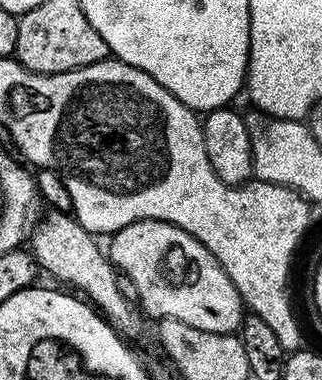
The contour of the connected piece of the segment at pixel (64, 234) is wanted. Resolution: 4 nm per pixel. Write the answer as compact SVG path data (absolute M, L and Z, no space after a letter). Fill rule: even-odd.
M50 212L47 215L39 226L37 223L33 227L28 238L28 249L34 255L39 271L46 273L47 270L52 277L59 278L60 281L67 282L70 286L75 286L75 288L70 288L89 299L115 330L126 336L136 333L142 326L143 315L139 307L133 301L125 299L116 288L115 267L107 251L103 247L102 250L98 247L99 239L89 234L69 213Z

